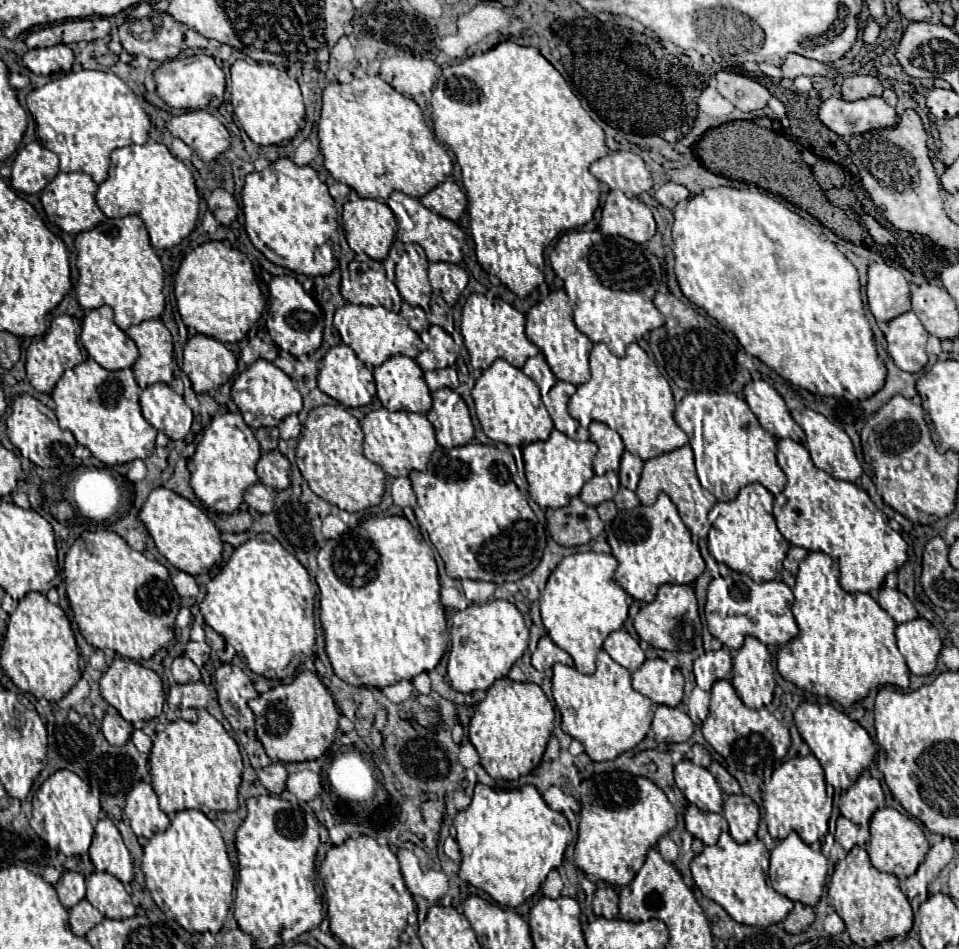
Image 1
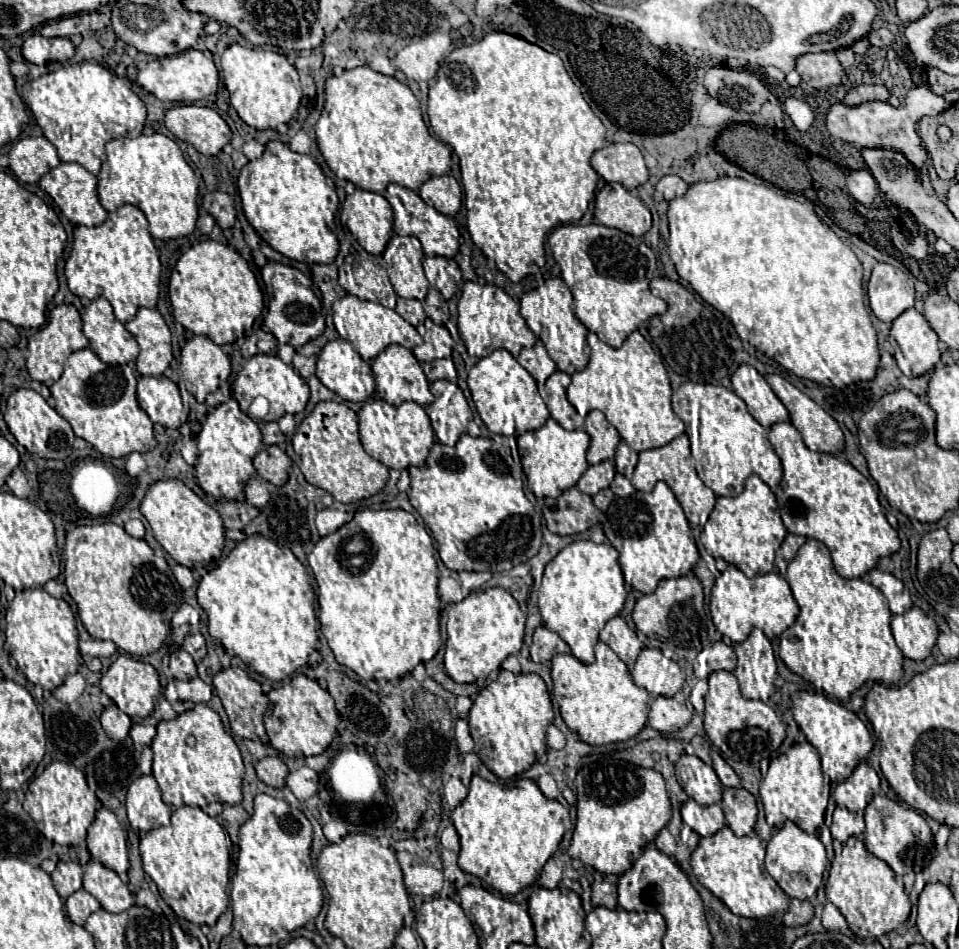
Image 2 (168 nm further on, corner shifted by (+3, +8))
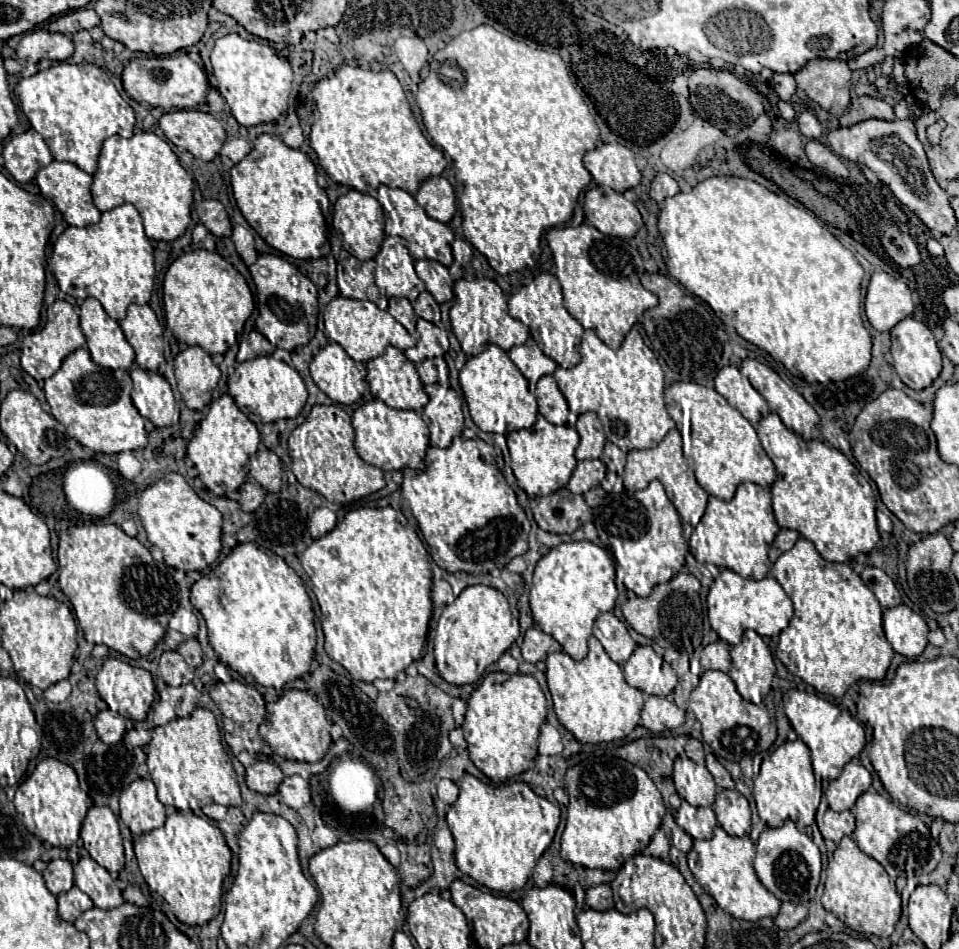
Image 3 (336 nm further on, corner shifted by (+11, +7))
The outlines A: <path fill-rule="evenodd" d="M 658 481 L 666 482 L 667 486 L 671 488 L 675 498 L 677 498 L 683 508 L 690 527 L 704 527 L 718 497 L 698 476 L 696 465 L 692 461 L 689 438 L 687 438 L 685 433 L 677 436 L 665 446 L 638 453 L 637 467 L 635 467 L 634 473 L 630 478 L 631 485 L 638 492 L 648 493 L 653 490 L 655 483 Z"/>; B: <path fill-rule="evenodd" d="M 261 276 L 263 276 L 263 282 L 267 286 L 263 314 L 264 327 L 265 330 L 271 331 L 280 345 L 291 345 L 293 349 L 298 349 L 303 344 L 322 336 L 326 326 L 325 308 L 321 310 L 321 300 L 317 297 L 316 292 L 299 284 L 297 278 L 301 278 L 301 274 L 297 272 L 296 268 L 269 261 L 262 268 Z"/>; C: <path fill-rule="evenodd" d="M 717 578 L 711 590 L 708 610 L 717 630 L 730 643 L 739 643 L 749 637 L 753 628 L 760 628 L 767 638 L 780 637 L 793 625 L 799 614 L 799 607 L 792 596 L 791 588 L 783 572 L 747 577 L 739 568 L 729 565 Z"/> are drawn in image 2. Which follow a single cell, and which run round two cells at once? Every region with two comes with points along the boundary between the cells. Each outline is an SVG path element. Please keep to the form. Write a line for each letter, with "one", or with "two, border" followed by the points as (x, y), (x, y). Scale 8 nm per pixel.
A: one
B: one
C: one

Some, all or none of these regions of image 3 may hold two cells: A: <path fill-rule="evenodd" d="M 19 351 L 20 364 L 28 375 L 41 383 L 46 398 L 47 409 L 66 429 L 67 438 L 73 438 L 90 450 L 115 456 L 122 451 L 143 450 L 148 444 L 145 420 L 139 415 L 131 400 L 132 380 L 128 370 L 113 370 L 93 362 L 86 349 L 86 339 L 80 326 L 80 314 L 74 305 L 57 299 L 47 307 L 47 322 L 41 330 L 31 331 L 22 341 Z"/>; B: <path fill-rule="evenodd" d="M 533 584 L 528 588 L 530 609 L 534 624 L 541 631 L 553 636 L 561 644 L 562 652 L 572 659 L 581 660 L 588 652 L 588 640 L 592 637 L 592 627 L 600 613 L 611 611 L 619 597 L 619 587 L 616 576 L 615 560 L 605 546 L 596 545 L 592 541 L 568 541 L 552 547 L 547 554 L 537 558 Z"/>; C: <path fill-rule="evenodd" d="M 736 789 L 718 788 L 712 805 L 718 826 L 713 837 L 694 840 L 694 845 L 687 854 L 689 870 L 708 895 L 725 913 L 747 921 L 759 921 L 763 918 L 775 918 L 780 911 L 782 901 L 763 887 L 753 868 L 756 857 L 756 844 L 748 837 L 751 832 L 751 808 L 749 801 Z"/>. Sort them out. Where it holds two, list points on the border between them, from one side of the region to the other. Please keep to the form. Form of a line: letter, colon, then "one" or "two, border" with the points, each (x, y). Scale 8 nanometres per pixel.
A: two, border (85, 348), (81, 347), (74, 350), (60, 364), (60, 367), (41, 383)
B: one
C: two, border (718, 826), (731, 835), (747, 836)

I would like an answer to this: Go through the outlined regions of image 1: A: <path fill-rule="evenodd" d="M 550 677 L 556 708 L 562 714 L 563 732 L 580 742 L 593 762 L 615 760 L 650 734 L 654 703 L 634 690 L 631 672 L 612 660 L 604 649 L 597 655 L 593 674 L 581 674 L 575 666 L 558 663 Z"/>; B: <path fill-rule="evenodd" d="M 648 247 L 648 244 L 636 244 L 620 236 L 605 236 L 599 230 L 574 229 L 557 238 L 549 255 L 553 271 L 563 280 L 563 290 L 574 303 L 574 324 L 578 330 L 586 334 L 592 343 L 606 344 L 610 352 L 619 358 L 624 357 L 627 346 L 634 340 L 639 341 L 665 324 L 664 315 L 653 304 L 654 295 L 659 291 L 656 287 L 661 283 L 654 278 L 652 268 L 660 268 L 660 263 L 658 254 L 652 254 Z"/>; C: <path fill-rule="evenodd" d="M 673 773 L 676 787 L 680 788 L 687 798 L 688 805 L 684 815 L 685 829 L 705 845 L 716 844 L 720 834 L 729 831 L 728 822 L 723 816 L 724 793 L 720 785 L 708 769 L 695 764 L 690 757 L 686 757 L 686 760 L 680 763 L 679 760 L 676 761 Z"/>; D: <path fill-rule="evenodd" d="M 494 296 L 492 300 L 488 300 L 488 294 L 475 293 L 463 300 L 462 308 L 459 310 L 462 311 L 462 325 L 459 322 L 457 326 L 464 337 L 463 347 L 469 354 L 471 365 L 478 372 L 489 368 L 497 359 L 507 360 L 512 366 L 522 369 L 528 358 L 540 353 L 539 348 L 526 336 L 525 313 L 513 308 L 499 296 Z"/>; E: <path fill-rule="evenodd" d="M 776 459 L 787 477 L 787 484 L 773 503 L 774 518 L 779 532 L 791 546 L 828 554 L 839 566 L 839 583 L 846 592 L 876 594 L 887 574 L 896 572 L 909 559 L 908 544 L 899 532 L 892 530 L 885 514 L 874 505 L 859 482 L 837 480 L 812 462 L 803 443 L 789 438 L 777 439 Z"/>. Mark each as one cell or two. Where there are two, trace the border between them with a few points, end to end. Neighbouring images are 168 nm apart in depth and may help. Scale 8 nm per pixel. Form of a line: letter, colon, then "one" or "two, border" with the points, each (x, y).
A: one
B: one
C: two, border (688, 804), (693, 804), (704, 811), (722, 813)
D: one
E: one

